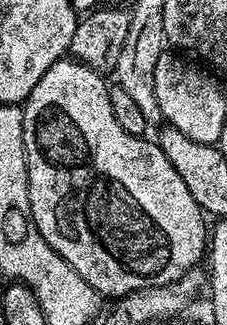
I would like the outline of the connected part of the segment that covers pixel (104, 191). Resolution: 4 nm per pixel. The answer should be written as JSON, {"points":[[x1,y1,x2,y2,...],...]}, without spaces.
{"points":[[63,58,56,61,52,67,36,82,32,94,24,102,22,113,24,114,24,150,28,158,28,194,30,195,30,217,36,222,40,234,66,259,68,263,103,297,121,298,130,292,139,292,145,288,160,288,175,284,182,275,195,271,198,263,203,263,208,252,208,224,207,217,202,208,192,198,188,186,184,186,184,178,176,174,172,162,168,162,162,149,158,147,153,139,140,136,130,136,128,130,123,130,116,117,112,114,112,102,110,101,110,88,105,84,103,73,93,72,87,64,73,58]]}

